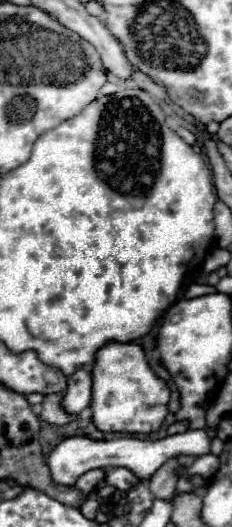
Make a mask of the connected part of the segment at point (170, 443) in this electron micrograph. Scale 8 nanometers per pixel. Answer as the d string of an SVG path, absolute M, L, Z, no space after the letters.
M188 429L184 433L168 435L156 441L136 439L136 437L122 437L112 441L94 441L90 437L70 437L60 441L52 449L52 453L48 455L48 467L50 467L54 483L58 485L74 485L82 473L90 469L108 469L108 467L126 467L140 481L148 481L152 473L172 457L178 457L178 455L200 457L206 453L210 453L210 435L206 429Z

